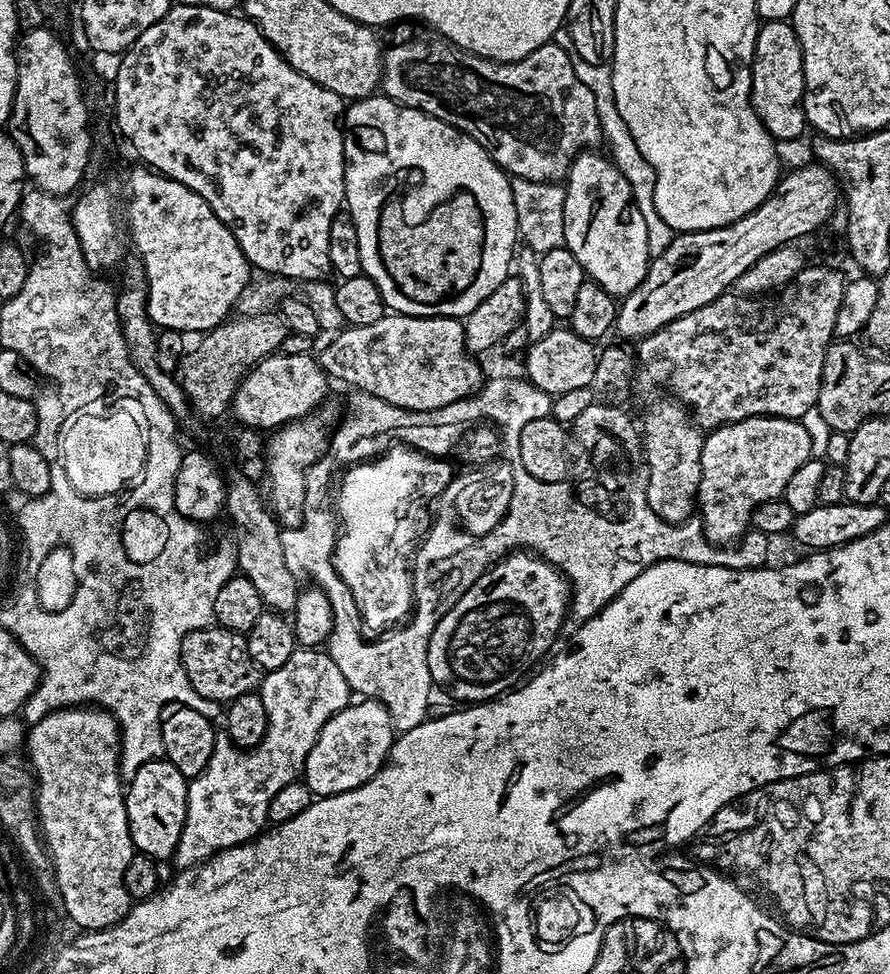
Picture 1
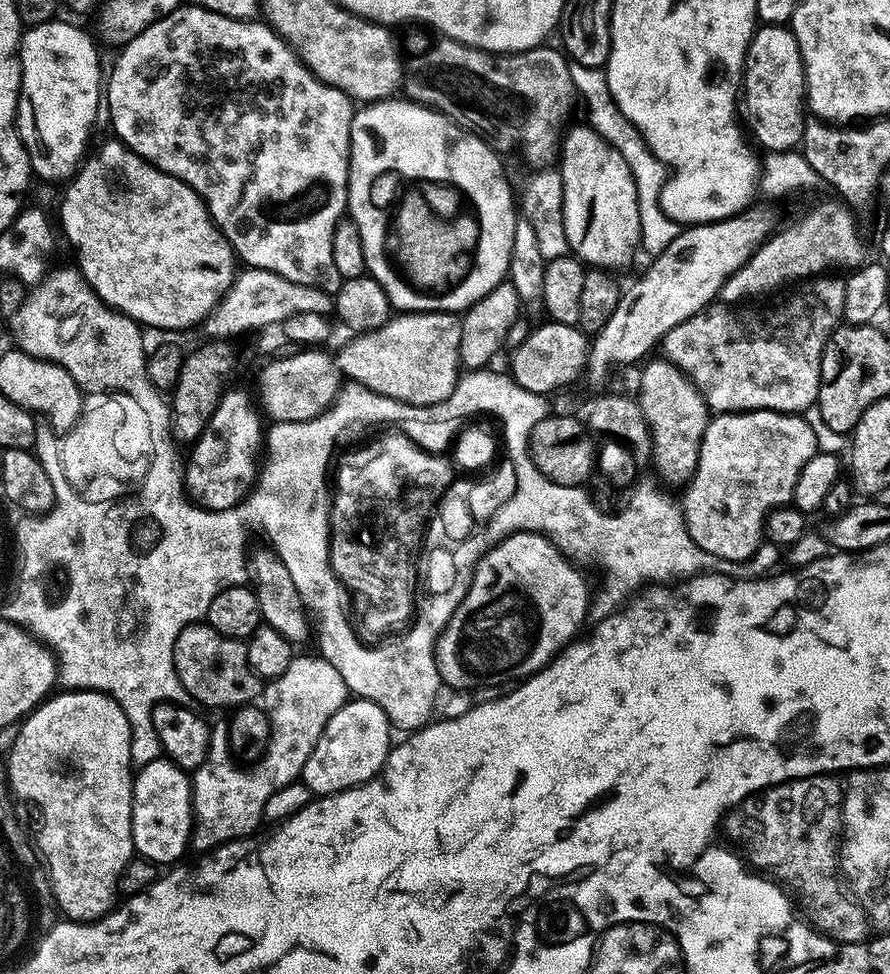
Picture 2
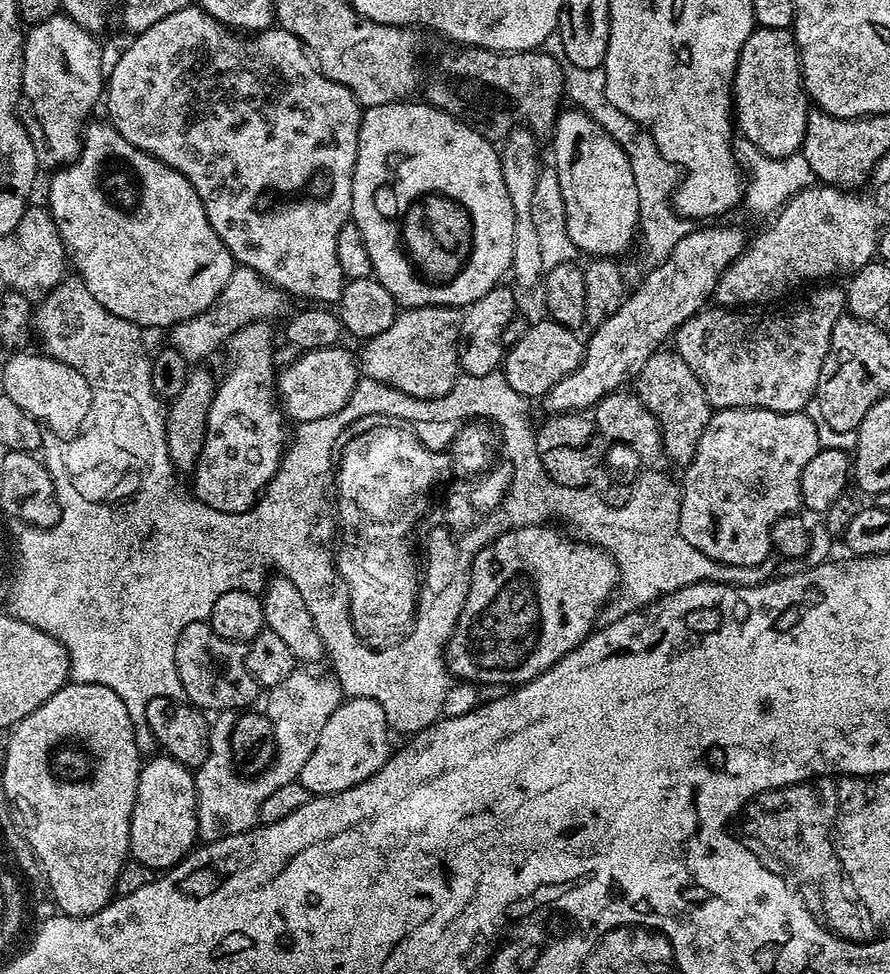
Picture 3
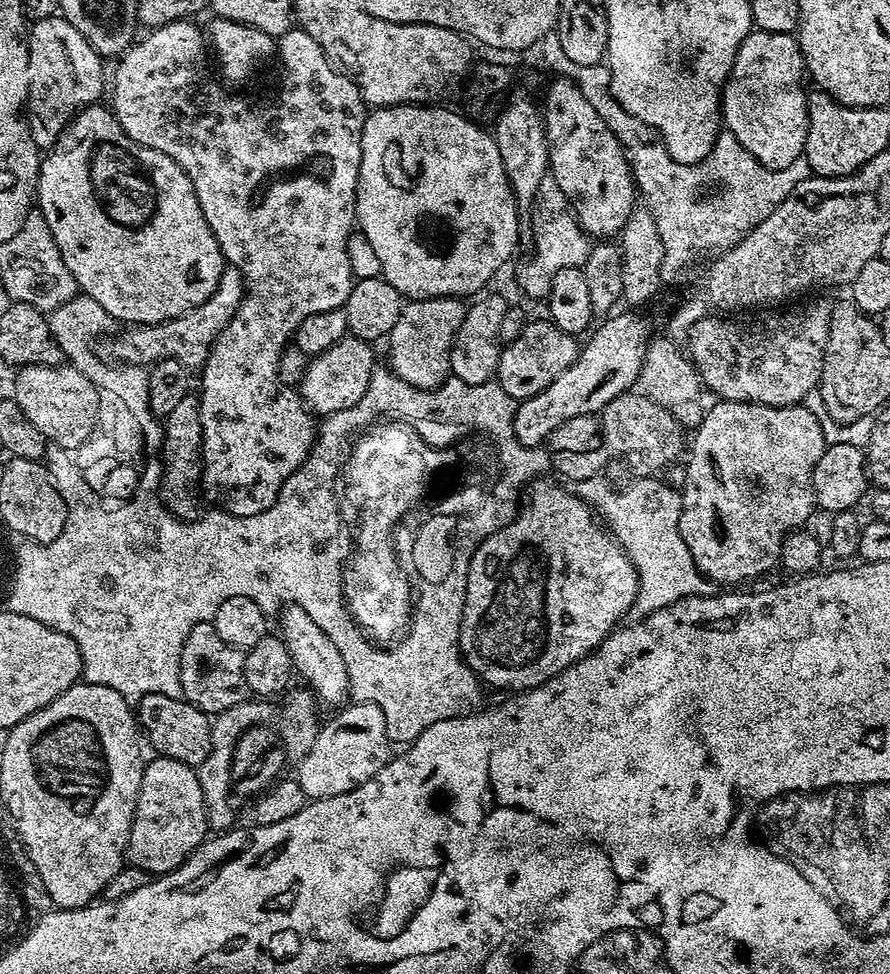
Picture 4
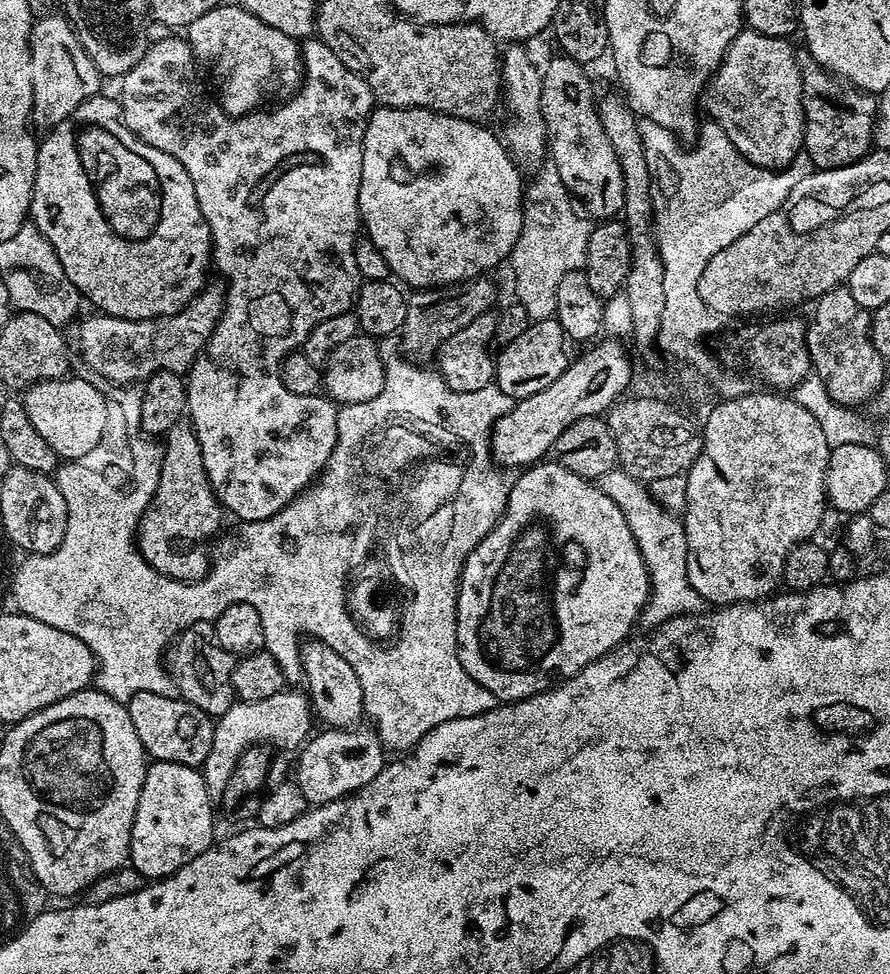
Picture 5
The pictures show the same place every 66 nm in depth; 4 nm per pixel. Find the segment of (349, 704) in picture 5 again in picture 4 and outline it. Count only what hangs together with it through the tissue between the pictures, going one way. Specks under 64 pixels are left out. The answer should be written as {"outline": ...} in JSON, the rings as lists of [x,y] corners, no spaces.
{"outline":[[[289,602],[283,605],[278,613],[278,619],[280,619],[278,635],[283,640],[286,650],[290,650],[295,675],[305,680],[303,683],[311,689],[312,695],[321,705],[343,705],[349,699],[350,689],[346,662],[342,662],[342,654],[338,654],[338,646],[330,642],[330,638],[322,631],[320,624],[314,622],[314,618],[310,618],[310,614],[306,614],[306,610],[302,610],[297,604]]]}

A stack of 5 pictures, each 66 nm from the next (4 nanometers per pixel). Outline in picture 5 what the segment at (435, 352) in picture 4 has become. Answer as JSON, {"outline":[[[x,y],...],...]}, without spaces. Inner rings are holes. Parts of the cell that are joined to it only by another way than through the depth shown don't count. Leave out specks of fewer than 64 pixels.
{"outline":[[[487,275],[461,284],[445,284],[442,288],[421,288],[408,296],[406,322],[402,329],[404,355],[413,362],[428,362],[440,351],[442,342],[450,334],[458,334],[462,326],[468,326],[482,313],[489,311],[496,300],[496,288]],[[428,360],[428,361],[424,361]]]}

